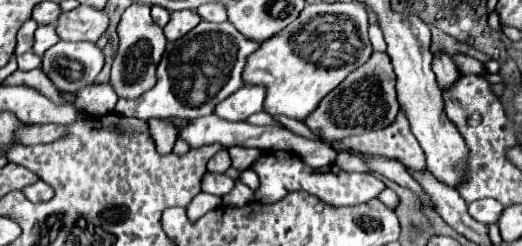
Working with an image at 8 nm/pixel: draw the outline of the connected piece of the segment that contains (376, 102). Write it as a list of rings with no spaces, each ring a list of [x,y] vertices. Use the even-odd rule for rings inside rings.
[[[373,52],[373,56],[355,72],[351,72],[335,90],[331,90],[317,110],[309,114],[305,124],[311,132],[317,132],[319,138],[325,142],[335,142],[345,136],[355,136],[361,130],[371,128],[377,130],[379,126],[389,126],[397,116],[397,94],[395,94],[395,72],[387,54]]]

